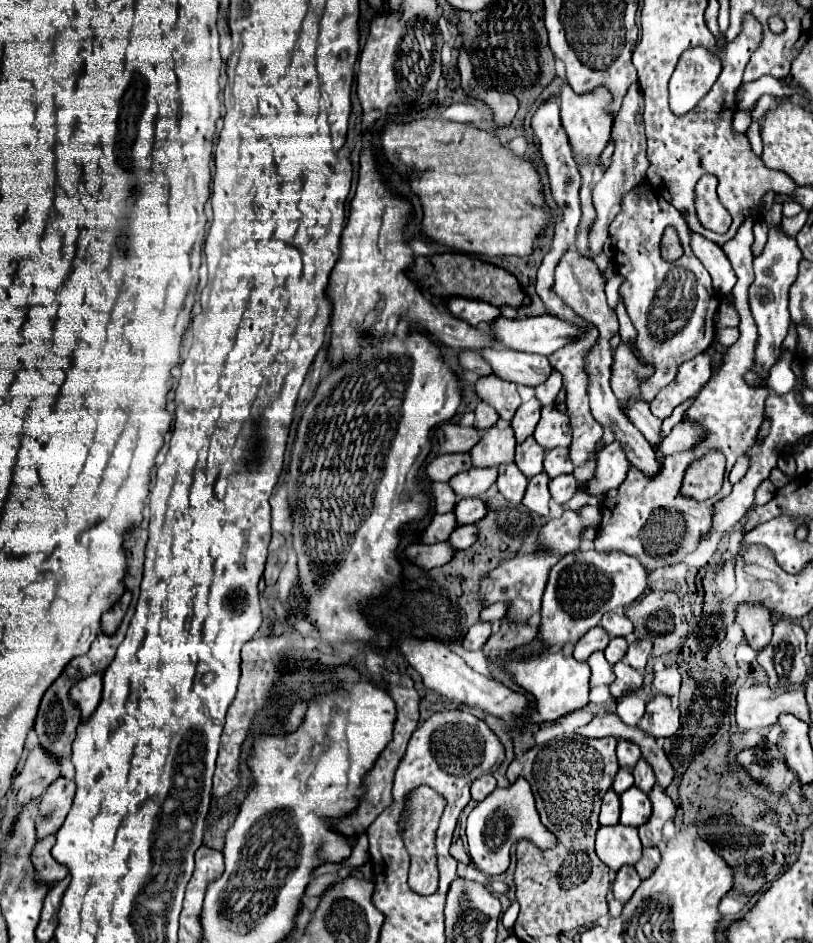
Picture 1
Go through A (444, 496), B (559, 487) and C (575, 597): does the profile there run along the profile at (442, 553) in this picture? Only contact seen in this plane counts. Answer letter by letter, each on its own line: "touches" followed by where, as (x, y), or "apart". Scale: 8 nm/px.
A: apart
B: apart
C: apart

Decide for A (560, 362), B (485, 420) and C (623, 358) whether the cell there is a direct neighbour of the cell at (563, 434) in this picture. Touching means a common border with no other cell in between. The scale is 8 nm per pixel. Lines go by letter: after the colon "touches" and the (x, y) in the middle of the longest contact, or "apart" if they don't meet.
A: touches (568, 420)
B: apart
C: apart

